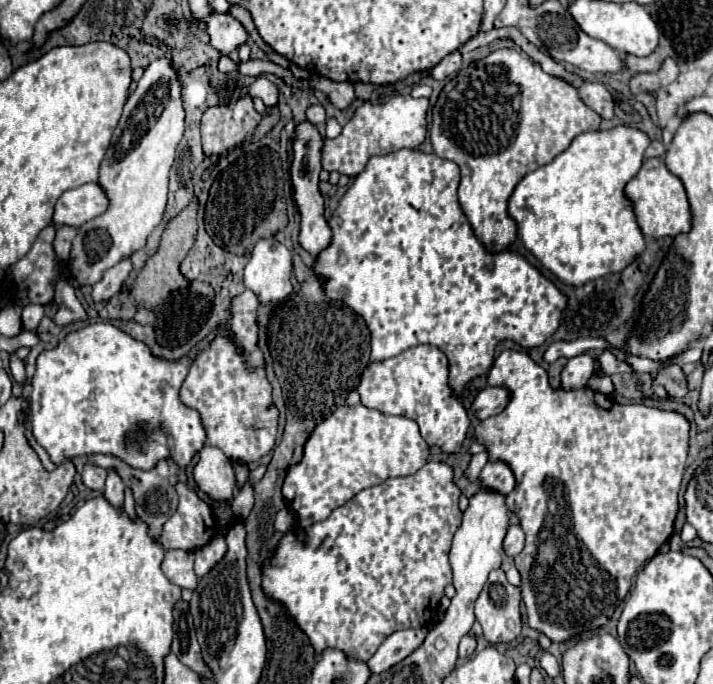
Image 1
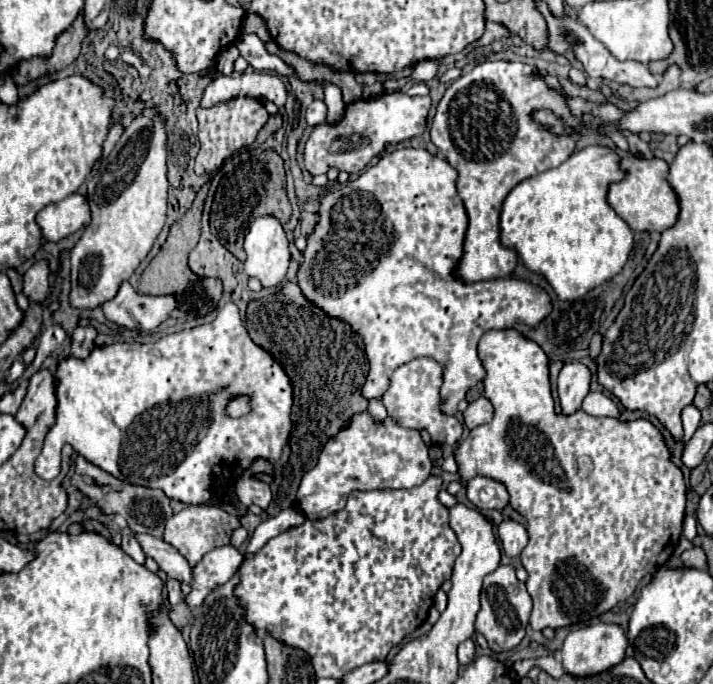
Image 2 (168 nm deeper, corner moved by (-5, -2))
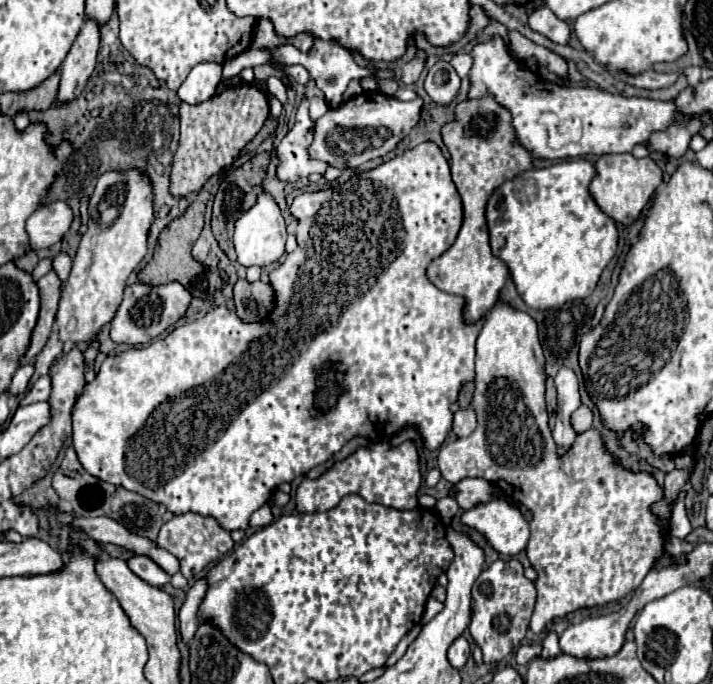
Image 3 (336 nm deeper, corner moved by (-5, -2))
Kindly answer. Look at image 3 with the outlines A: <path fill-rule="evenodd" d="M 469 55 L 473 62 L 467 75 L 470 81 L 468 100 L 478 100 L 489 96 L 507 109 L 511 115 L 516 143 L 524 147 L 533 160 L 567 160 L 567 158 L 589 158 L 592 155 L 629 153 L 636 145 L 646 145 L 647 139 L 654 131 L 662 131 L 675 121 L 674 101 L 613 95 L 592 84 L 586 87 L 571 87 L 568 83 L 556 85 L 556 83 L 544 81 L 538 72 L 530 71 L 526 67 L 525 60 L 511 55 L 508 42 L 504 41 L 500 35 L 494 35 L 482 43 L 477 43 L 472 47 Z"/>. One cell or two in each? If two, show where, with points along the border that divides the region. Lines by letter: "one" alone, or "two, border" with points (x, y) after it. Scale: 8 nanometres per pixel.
A: one

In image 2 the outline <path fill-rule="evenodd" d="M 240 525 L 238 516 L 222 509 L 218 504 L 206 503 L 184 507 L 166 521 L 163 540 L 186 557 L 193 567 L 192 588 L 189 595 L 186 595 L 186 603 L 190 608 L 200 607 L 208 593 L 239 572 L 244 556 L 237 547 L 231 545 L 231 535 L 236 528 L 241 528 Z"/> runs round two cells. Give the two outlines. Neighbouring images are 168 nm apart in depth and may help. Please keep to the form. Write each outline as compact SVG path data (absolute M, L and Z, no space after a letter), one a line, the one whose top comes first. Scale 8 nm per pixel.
M198 504L184 507L166 521L163 540L170 543L181 555L186 557L194 568L198 561L209 551L231 544L231 535L236 528L241 528L239 517L233 515L218 504Z
M223 545L209 551L193 568L192 588L186 595L186 603L190 608L198 608L203 599L218 585L230 580L234 573L239 572L244 556L237 547Z

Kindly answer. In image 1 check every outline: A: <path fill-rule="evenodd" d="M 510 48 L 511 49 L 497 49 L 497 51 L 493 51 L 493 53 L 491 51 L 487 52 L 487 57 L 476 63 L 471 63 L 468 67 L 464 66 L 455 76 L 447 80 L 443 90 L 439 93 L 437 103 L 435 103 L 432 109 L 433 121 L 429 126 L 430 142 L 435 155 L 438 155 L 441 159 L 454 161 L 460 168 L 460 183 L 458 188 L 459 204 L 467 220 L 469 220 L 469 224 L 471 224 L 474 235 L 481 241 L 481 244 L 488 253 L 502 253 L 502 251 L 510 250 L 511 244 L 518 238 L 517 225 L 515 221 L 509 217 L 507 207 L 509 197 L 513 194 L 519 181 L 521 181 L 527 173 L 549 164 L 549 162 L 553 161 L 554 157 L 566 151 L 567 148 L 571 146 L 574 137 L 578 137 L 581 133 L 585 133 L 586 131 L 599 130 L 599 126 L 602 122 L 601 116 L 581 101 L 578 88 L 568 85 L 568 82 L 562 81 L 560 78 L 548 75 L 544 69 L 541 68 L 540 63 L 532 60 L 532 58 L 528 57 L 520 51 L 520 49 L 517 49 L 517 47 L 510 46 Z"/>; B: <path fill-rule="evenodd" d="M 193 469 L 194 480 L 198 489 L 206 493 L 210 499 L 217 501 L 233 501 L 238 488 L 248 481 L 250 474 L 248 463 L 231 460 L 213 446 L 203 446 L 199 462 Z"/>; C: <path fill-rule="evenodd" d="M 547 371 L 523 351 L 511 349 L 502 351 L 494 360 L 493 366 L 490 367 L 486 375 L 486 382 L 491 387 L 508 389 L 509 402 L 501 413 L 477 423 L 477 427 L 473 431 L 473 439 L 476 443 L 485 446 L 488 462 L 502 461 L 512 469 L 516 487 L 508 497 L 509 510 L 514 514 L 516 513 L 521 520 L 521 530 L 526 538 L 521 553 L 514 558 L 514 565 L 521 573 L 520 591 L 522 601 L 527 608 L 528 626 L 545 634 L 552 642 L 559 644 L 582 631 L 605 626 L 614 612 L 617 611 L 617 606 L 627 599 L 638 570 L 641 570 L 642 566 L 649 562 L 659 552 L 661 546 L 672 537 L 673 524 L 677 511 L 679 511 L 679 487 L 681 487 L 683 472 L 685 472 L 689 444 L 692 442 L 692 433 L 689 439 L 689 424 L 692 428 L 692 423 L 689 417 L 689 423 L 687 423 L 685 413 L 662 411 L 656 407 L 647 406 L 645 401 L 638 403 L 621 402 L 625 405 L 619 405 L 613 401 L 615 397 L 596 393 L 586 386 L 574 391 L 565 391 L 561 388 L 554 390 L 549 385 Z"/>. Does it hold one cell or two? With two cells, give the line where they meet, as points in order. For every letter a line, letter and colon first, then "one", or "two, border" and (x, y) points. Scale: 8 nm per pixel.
A: one
B: two, border (232, 460), (234, 484), (237, 488)
C: one

